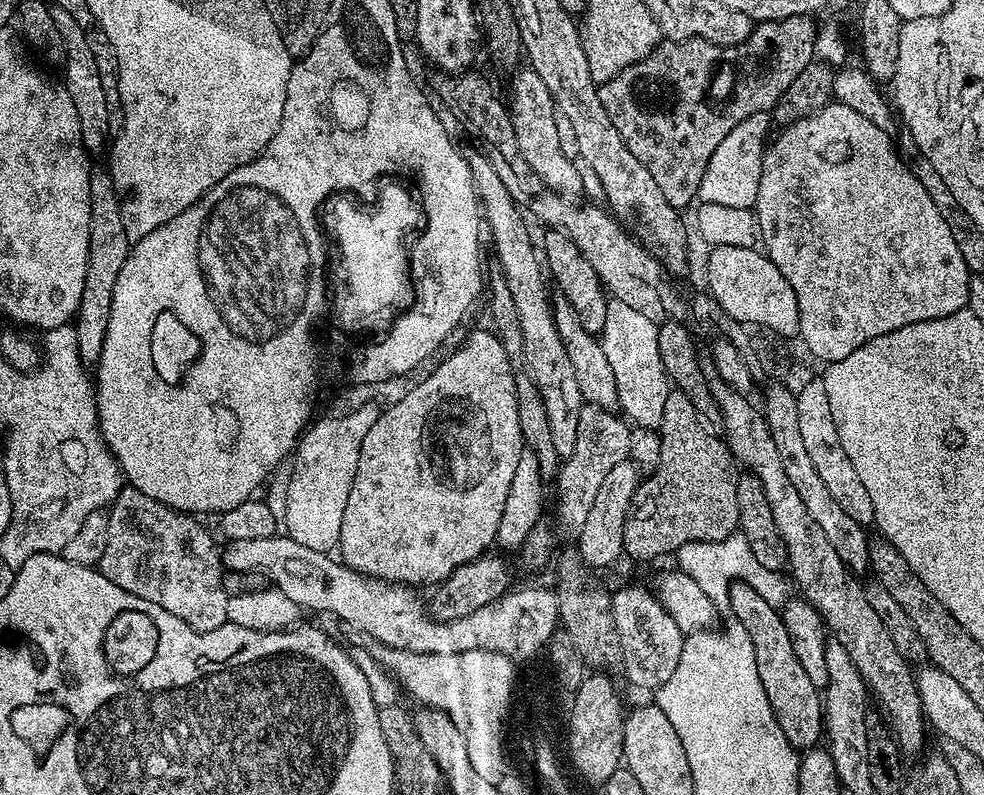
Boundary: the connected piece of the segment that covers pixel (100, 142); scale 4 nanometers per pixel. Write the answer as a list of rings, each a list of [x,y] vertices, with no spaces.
[[[59,6],[52,8],[54,26],[58,26],[58,34],[62,34],[64,43],[64,88],[74,98],[74,110],[78,110],[78,126],[82,134],[82,142],[89,153],[100,152],[109,143],[108,127],[110,126],[110,110],[106,106],[106,90],[102,90],[102,78],[98,75],[98,66],[94,66],[94,54],[90,54],[88,33],[85,28],[78,26],[74,18]]]

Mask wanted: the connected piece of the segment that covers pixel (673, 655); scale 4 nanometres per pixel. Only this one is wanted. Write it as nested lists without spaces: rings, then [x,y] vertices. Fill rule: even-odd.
[[[620,588],[612,592],[612,613],[614,614],[614,626],[618,626],[618,638],[620,639],[620,654],[622,657],[622,669],[628,675],[628,680],[636,688],[649,688],[655,690],[661,688],[667,680],[674,674],[674,670],[678,667],[678,658],[682,658],[682,646],[686,635],[685,629],[678,626],[678,622],[674,622],[674,618],[670,618],[670,614],[666,614],[666,610],[660,604],[660,598],[655,591],[644,588]]]

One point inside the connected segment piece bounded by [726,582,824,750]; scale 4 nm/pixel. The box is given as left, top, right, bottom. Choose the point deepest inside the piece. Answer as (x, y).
(796, 703)

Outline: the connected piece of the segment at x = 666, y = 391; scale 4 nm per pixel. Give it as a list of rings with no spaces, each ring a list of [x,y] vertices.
[[[609,299],[606,324],[600,333],[603,353],[614,374],[619,407],[623,415],[637,427],[659,429],[663,407],[672,391],[671,383],[662,366],[658,349],[658,328],[650,318],[643,317],[638,310],[626,302]]]

